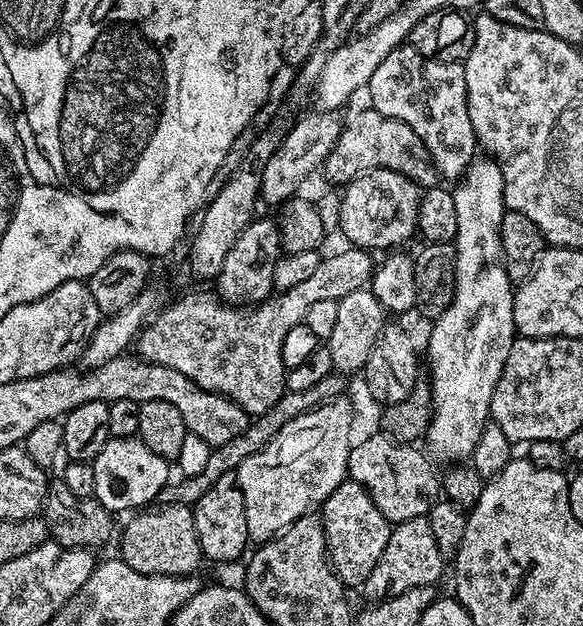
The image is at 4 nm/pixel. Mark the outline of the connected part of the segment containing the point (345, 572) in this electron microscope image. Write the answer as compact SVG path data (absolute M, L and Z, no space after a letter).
M350 477L343 480L327 500L321 505L321 518L325 525L325 541L327 542L327 558L335 575L342 581L344 588L362 588L363 582L373 573L373 565L377 565L381 553L385 553L385 545L389 545L392 524L373 505L373 497L360 483Z

